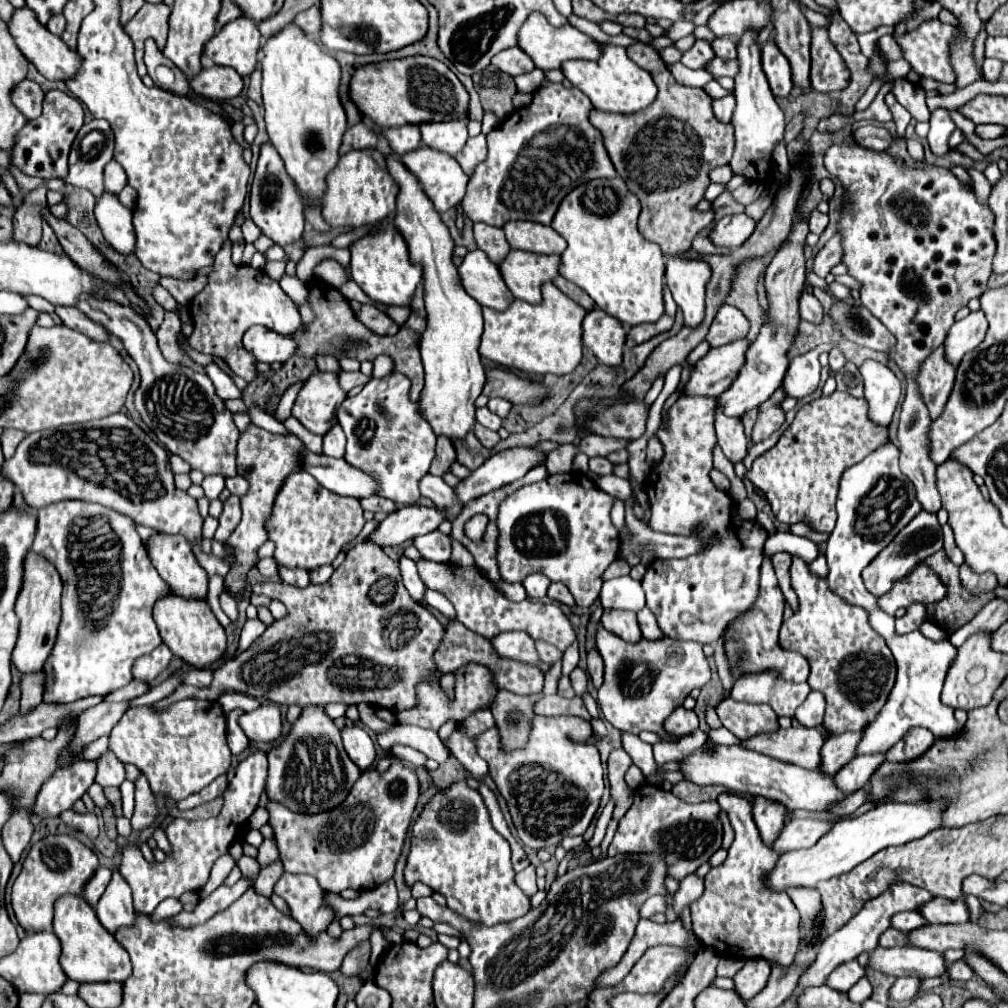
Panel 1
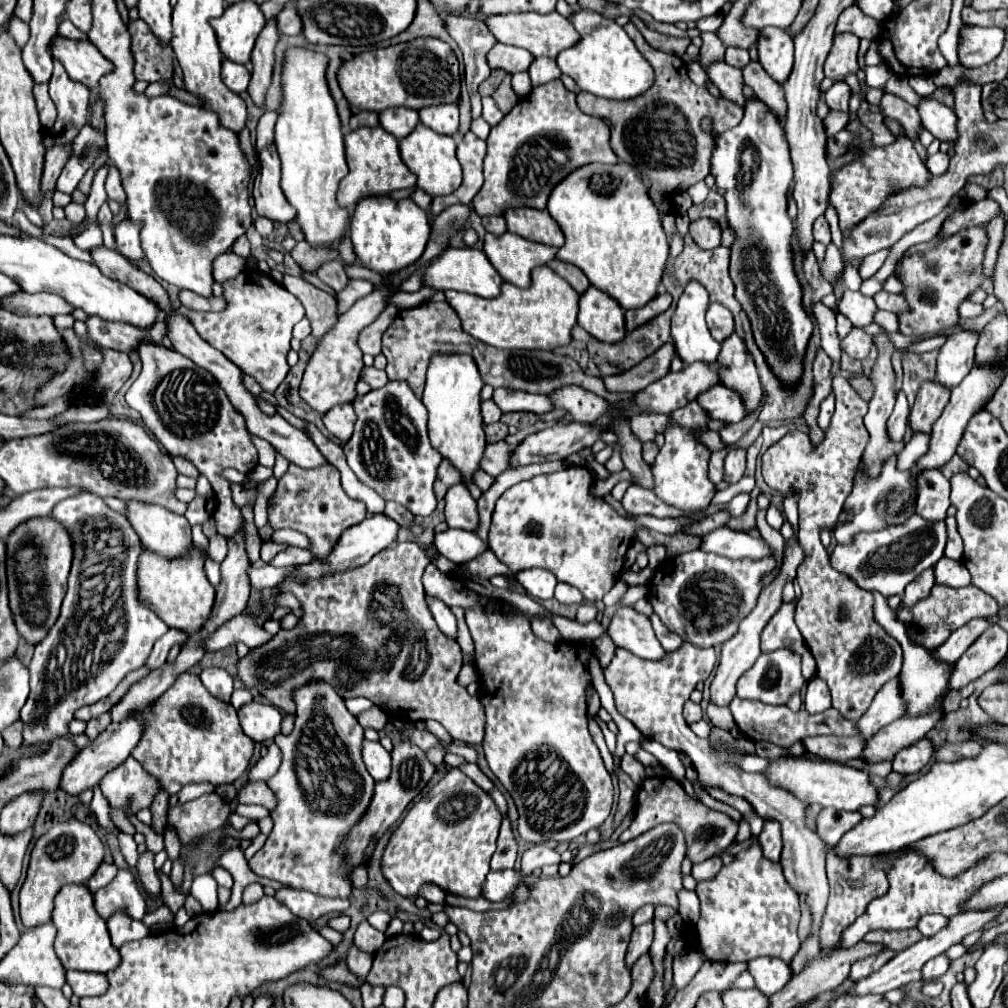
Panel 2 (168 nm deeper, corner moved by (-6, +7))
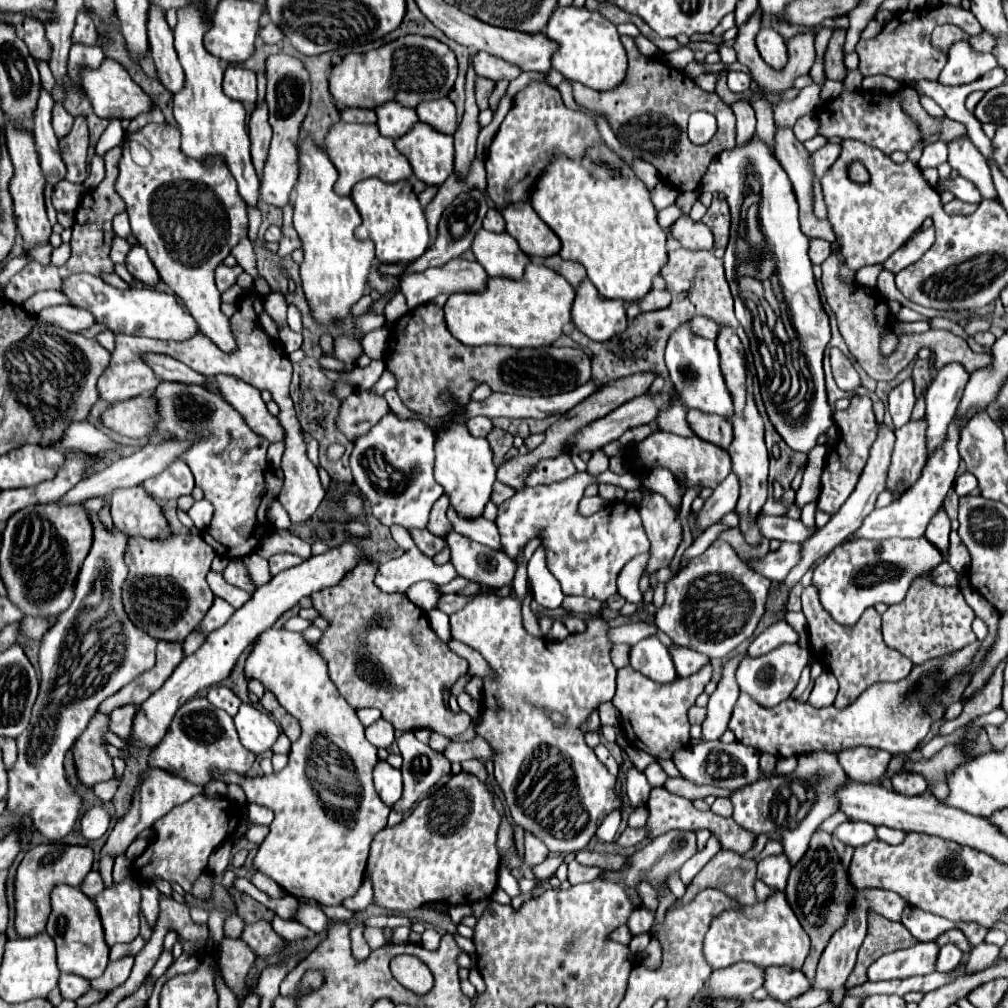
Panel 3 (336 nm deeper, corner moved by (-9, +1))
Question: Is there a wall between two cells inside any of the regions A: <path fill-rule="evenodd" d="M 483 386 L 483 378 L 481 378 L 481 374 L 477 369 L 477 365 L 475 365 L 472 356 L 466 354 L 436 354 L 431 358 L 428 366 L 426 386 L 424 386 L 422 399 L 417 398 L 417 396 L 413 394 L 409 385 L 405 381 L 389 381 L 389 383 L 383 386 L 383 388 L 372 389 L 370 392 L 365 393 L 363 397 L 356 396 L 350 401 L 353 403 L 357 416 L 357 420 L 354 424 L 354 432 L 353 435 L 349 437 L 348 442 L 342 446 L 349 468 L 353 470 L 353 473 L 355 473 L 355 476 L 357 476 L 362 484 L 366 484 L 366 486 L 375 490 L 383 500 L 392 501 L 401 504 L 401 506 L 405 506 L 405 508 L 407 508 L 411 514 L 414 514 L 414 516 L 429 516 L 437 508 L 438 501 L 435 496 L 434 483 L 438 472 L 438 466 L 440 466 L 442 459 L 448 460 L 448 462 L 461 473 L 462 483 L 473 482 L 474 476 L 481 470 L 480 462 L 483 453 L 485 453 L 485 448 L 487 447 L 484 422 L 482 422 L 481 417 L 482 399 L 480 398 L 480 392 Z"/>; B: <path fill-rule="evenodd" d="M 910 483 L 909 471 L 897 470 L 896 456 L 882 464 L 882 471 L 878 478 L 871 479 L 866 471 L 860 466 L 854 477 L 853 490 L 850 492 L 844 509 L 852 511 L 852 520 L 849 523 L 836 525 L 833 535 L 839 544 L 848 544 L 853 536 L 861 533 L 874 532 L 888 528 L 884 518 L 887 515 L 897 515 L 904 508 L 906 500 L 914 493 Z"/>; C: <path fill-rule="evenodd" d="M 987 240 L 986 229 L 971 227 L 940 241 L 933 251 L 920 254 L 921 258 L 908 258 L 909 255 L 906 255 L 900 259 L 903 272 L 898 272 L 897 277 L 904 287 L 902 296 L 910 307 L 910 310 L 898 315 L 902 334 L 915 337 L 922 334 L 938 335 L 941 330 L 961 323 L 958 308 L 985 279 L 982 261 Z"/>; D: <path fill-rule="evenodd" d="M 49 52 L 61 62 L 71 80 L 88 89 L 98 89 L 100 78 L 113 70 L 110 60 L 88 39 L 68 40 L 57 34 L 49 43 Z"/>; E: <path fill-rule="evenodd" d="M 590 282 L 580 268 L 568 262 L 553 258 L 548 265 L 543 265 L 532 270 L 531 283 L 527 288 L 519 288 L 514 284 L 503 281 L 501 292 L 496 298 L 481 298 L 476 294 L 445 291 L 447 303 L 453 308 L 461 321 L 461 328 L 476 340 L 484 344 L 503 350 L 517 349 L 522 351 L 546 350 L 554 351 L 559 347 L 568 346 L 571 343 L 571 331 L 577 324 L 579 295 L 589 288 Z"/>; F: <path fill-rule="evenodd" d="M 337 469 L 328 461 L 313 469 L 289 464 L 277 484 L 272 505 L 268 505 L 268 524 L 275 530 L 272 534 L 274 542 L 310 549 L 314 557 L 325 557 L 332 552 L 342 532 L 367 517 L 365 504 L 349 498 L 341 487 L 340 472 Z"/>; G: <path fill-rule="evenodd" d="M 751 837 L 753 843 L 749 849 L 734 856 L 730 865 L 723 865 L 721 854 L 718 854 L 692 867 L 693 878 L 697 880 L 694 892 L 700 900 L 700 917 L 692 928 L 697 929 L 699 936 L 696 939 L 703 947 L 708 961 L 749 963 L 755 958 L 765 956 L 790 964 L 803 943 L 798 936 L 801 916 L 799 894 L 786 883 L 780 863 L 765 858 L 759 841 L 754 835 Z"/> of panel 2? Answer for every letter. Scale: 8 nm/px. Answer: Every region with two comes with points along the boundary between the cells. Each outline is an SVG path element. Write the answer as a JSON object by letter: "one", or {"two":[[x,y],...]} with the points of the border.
{"A":{"two":[[422,399],[422,403],[427,411],[427,435],[429,442],[441,459]]},"B":"one","C":"one","D":"one","E":{"two":[[547,266],[555,271],[579,294]]},"F":{"two":[[275,530],[292,528],[301,532],[310,542],[310,548]]},"G":{"two":[[724,865],[711,878],[697,883]]}}

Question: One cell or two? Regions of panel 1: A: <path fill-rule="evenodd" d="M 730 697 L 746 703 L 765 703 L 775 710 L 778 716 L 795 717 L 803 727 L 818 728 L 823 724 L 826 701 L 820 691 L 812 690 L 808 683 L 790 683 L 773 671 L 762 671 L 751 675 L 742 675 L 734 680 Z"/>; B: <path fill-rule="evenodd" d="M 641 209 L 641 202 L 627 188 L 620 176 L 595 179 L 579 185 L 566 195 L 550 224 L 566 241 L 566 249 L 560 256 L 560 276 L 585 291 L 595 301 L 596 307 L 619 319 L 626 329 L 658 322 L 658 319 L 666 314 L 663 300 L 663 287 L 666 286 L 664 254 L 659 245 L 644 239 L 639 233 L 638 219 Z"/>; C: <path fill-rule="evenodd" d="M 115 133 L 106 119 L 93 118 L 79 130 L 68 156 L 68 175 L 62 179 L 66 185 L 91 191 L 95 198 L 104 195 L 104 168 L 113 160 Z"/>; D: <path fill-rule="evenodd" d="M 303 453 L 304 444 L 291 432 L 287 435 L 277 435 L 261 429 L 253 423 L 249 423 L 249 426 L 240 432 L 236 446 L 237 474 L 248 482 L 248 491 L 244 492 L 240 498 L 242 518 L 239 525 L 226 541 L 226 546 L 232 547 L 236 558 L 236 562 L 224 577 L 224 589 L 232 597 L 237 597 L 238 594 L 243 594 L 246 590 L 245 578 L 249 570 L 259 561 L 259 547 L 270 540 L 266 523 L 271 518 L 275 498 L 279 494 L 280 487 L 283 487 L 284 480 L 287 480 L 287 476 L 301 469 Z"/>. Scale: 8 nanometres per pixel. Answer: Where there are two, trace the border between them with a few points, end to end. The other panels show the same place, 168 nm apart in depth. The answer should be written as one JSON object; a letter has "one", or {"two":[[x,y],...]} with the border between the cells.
{"A":{"two":[[812,690],[795,710],[794,716]]},"B":"one","C":"one","D":"one"}

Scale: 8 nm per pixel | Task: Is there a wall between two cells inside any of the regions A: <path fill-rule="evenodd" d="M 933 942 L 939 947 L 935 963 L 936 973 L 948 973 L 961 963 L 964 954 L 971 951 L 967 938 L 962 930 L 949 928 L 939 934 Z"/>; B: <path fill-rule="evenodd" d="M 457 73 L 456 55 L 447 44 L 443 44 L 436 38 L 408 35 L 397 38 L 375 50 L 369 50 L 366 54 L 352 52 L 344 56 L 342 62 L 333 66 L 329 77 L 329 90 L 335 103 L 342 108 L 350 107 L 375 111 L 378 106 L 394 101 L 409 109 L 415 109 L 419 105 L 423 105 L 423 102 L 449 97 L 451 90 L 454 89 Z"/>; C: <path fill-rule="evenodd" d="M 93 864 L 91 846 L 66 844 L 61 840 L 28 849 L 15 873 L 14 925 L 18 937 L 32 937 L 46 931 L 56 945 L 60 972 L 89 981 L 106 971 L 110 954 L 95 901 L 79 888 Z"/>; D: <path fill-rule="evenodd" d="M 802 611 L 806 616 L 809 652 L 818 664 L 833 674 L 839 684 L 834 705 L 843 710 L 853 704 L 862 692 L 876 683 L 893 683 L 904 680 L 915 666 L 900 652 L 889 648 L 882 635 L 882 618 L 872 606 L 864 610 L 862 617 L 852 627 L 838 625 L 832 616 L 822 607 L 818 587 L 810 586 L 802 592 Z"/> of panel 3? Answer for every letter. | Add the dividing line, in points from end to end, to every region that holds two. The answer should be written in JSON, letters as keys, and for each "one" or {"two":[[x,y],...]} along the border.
{"A":{"two":[[939,947],[951,943],[963,954]]},"B":"one","C":{"two":[[78,887],[60,883],[51,891],[50,913],[45,925],[46,930]]},"D":"one"}

